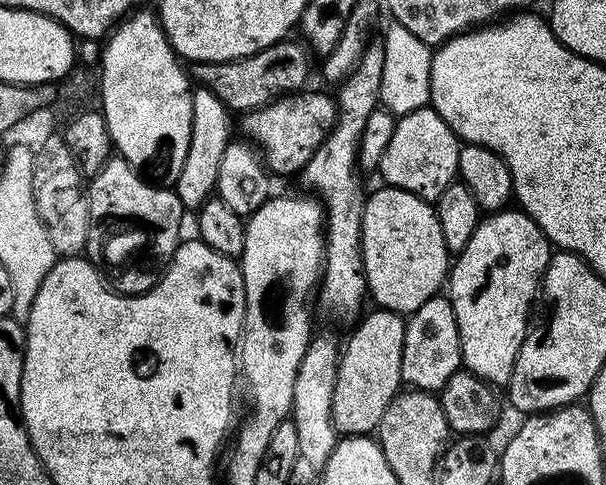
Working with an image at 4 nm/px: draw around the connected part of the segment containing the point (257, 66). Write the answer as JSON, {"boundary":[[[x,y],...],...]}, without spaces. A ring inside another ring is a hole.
{"boundary":[[[278,40],[276,44],[257,54],[249,54],[245,58],[229,62],[192,63],[189,68],[190,79],[196,85],[217,94],[217,98],[221,98],[223,105],[232,113],[252,112],[254,108],[272,104],[274,100],[292,95],[306,85],[303,83],[311,76],[313,52],[306,43],[296,40]]]}

